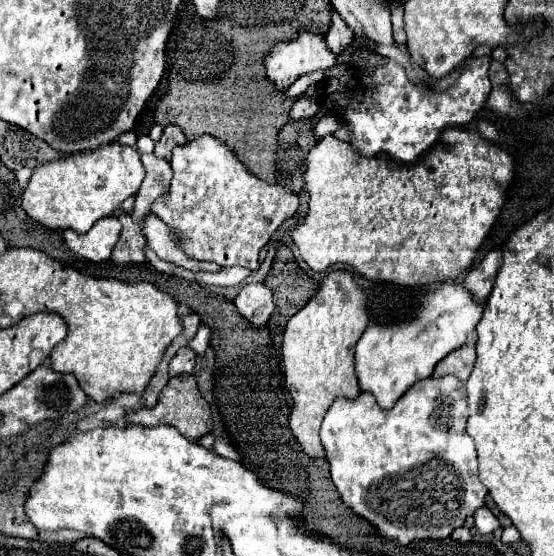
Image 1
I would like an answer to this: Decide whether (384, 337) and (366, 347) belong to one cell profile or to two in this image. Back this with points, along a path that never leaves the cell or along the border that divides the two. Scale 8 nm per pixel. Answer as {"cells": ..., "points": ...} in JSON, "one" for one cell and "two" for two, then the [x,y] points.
{"cells":"one","points":[[372,340]]}

